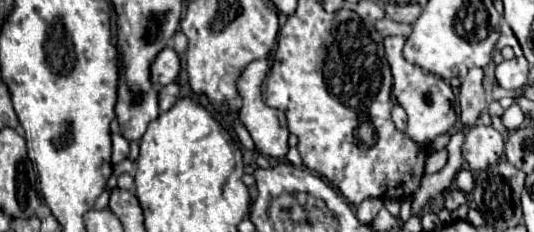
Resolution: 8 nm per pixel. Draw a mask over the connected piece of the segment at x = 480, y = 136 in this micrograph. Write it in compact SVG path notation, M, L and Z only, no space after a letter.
M481 123L473 125L463 143L463 157L469 163L471 171L483 171L495 165L503 155L503 137L493 127Z

